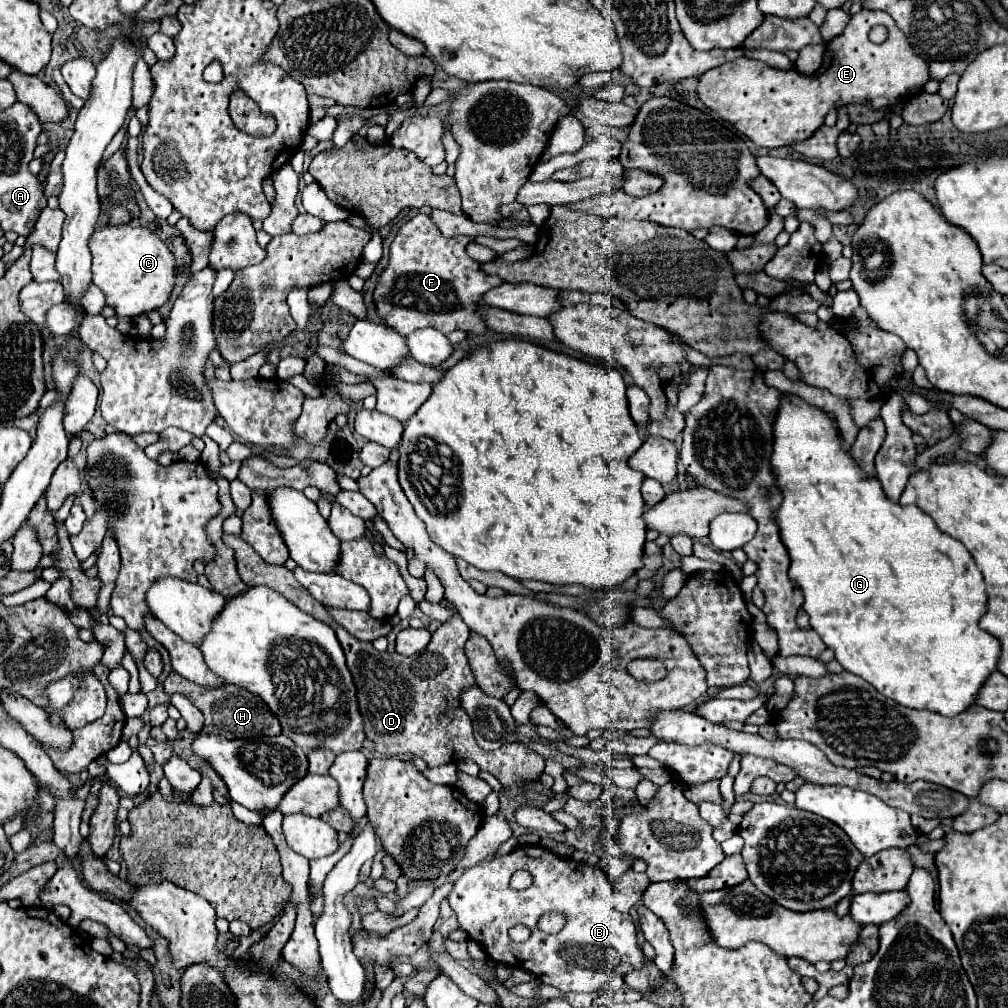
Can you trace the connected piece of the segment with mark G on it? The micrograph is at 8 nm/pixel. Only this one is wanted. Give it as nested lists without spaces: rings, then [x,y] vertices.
[[[782,396],[780,400],[780,410],[776,412],[776,422],[774,422],[774,450],[772,450],[772,468],[774,476],[778,480],[778,488],[784,494],[784,502],[780,510],[776,512],[776,522],[782,534],[782,542],[788,548],[790,554],[790,578],[802,586],[804,592],[804,610],[810,616],[810,626],[820,634],[824,644],[834,650],[836,660],[842,664],[844,670],[864,678],[870,682],[880,694],[886,694],[886,698],[898,702],[900,706],[906,708],[916,708],[916,710],[930,710],[942,716],[954,716],[970,708],[970,704],[976,702],[980,688],[986,684],[990,674],[996,670],[998,658],[1002,654],[1000,642],[984,632],[978,622],[982,614],[986,612],[986,586],[982,572],[978,570],[974,558],[970,552],[962,546],[962,542],[954,540],[952,536],[944,534],[938,530],[934,520],[928,514],[922,514],[918,506],[900,506],[888,500],[882,492],[882,486],[876,478],[866,478],[862,476],[862,470],[856,466],[856,462],[850,458],[848,450],[842,450],[842,436],[836,432],[834,422],[818,408],[802,402],[796,396]]]

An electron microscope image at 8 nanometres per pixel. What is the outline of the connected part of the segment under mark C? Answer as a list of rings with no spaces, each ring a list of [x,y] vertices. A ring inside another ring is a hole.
[[[104,226],[90,238],[92,252],[92,282],[104,292],[108,306],[122,318],[162,308],[176,284],[176,258],[154,232],[144,226]]]

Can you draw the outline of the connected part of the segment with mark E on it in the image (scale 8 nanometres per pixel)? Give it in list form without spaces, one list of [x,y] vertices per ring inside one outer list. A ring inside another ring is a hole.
[[[862,10],[850,18],[840,36],[826,44],[822,66],[814,76],[800,74],[796,68],[778,70],[766,62],[736,58],[702,74],[696,92],[710,110],[758,148],[780,148],[810,138],[834,108],[866,104],[866,100],[870,100],[872,110],[884,110],[908,100],[914,92],[922,92],[928,80],[926,62],[914,54],[896,22],[886,12]],[[878,24],[888,28],[888,38],[882,44],[872,44],[868,32]]]

